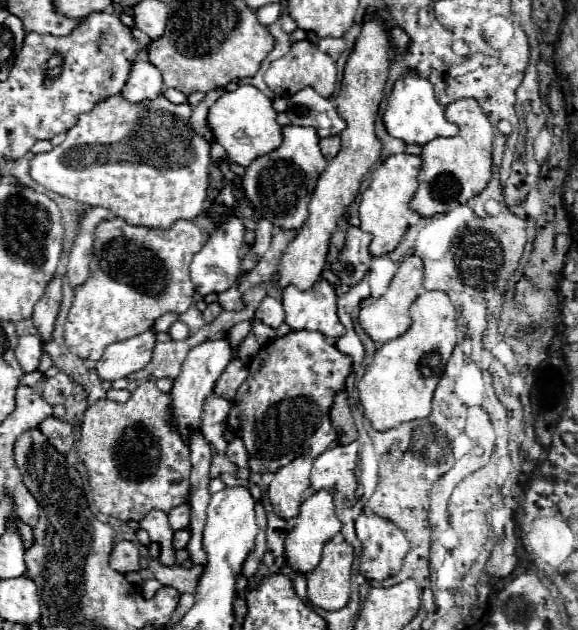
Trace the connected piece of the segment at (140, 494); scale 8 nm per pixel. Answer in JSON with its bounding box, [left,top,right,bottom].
[81,380,191,520]

